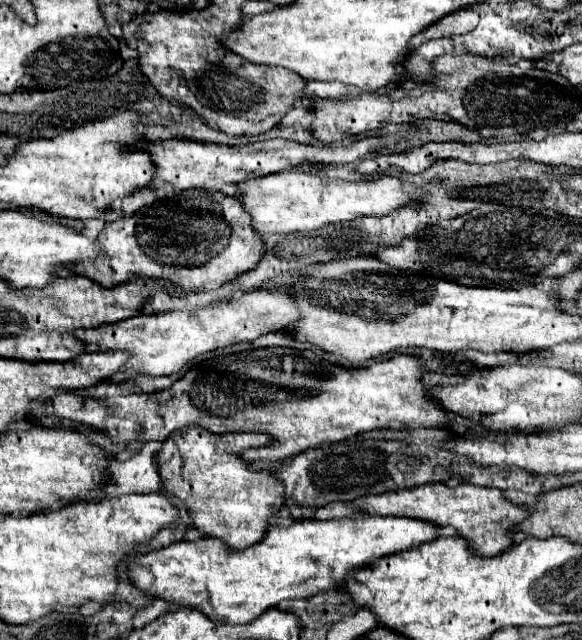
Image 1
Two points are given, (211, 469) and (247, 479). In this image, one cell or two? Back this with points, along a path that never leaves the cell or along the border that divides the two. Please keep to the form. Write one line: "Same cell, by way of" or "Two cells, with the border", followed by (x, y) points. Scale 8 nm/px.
Same cell, by way of (231, 473)

